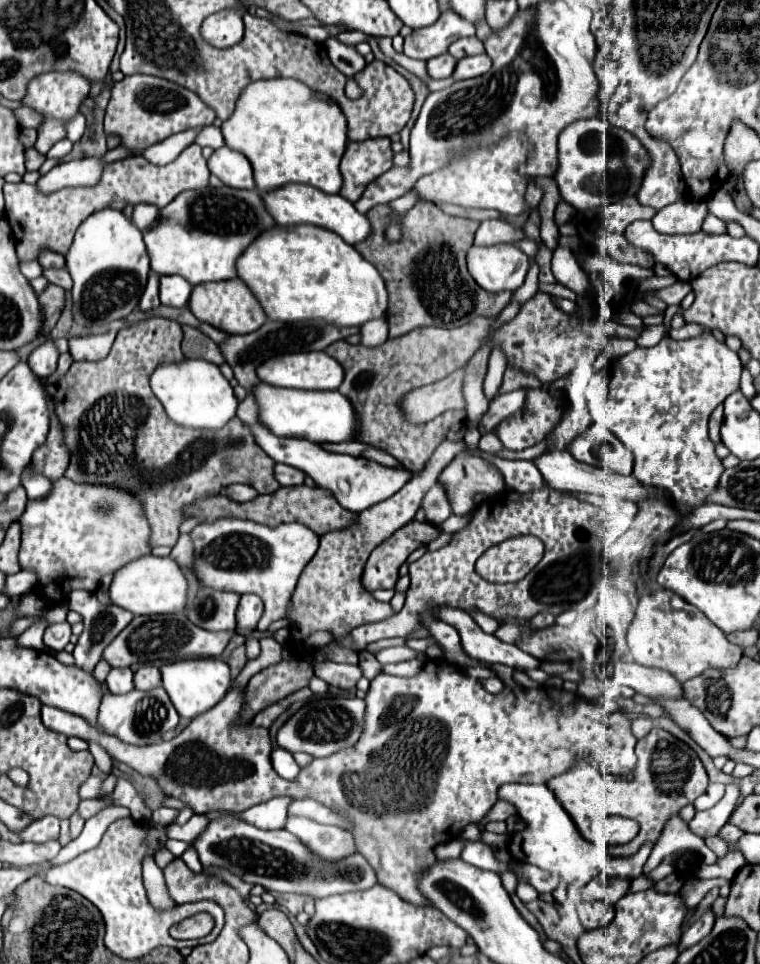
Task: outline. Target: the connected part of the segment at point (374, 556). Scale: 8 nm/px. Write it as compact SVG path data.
M409 521L407 525L399 527L389 539L385 539L379 547L375 547L369 556L361 580L365 589L370 592L377 591L377 589L395 589L395 581L399 577L399 567L405 563L405 559L415 549L427 547L427 543L431 543L437 537L439 537L437 527L427 521Z

